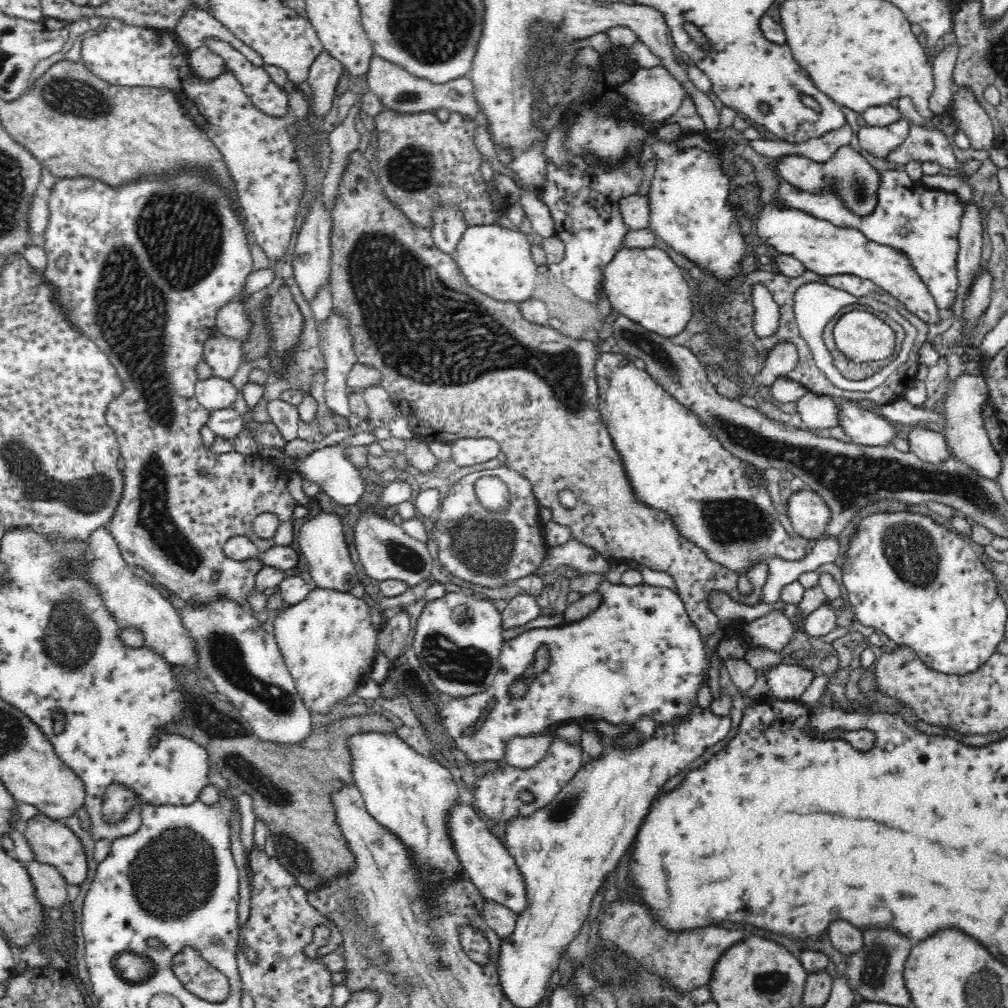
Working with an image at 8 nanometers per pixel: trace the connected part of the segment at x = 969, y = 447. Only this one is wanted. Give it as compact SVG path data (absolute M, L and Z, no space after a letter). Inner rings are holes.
M960 372L948 384L948 390L942 402L942 413L946 418L946 427L942 429L944 440L952 450L953 458L960 460L981 480L998 483L1003 474L1003 461L1000 452L992 445L983 416L984 404L989 399L989 388L982 374Z

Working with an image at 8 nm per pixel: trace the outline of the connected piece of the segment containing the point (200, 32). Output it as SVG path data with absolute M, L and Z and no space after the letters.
M200 10L188 11L179 22L181 23L175 28L174 32L192 51L204 45L204 41L202 41L204 38L215 36L237 48L254 66L262 67L262 64L265 64L264 59L258 52L236 38L236 35L219 20L216 20L211 13Z

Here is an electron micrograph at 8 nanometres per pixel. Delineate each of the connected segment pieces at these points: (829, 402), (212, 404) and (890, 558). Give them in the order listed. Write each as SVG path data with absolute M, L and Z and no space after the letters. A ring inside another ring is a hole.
M810 392L806 396L802 395L796 402L797 413L810 429L841 426L841 408L831 396Z
M214 376L208 380L198 380L195 384L197 400L209 411L230 408L238 392L229 380Z
M903 510L864 517L850 537L843 562L841 578L856 618L864 626L882 630L897 645L914 650L929 668L948 675L975 672L1005 640L1007 610L996 589L994 574L984 566L968 541L928 515Z

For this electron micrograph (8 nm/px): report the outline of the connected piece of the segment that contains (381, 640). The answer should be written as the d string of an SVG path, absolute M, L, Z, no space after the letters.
M402 609L390 620L387 620L384 629L377 634L377 649L384 654L390 662L400 660L404 656L404 649L408 644L408 632L410 632L410 615Z

